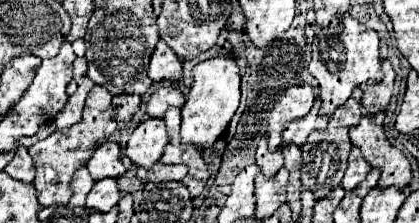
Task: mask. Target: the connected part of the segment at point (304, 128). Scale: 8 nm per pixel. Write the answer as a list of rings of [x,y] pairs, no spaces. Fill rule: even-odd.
[[[319,103],[301,119],[297,121],[289,121],[283,129],[283,139],[287,143],[295,143],[295,145],[303,145],[305,139],[309,137],[311,131],[315,129],[325,129],[325,123],[327,123],[327,117],[321,117],[319,115]]]

